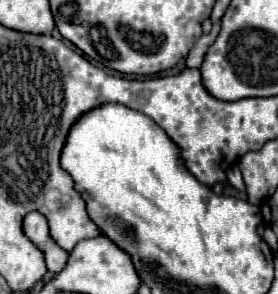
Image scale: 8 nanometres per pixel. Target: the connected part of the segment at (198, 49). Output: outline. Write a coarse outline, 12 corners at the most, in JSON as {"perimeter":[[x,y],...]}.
{"perimeter":[[220,21],[203,34],[186,58],[188,68],[200,68],[220,32]]}

